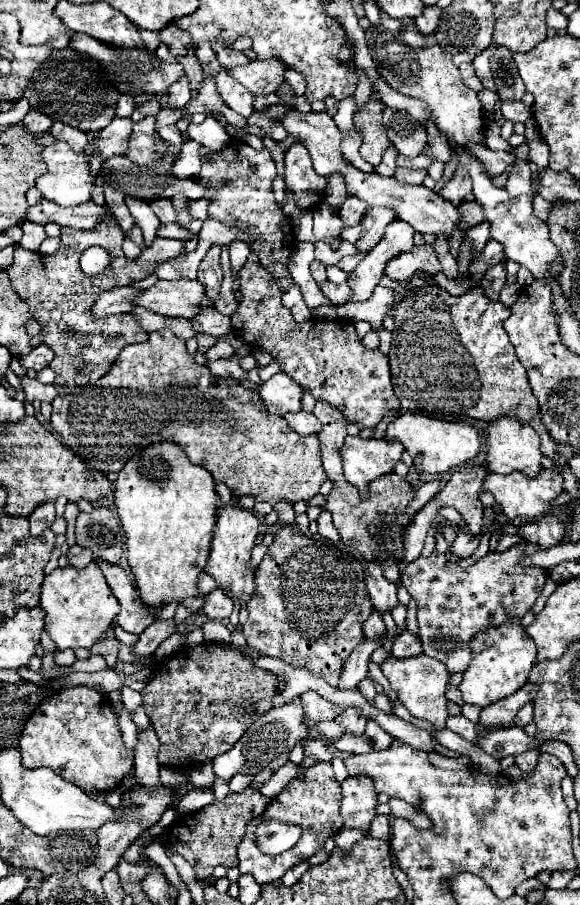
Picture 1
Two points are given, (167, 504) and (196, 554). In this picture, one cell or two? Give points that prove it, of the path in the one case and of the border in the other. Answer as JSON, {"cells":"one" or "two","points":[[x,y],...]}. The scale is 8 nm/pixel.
{"cells":"one","points":[[182,529]]}

